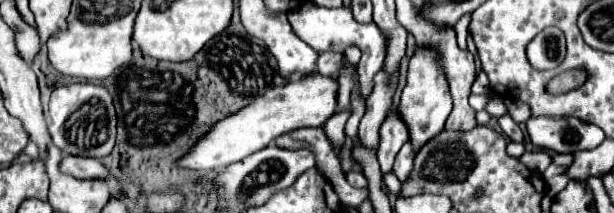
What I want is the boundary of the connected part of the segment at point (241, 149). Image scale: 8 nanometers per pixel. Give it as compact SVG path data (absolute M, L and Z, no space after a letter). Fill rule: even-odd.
M295 72L293 80L288 81L285 86L267 90L251 104L215 122L211 130L203 134L203 138L199 138L199 142L195 142L191 150L177 160L177 166L189 170L225 170L233 162L239 162L245 156L255 154L255 150L263 150L281 134L299 128L321 126L333 116L335 104L337 104L337 82L333 78L321 76L319 72L311 76L301 76Z

